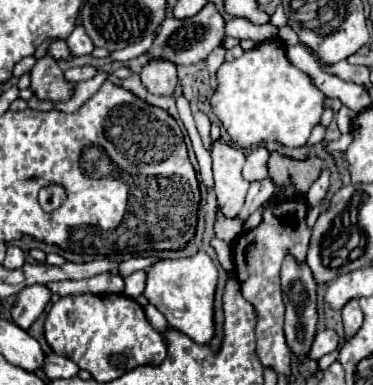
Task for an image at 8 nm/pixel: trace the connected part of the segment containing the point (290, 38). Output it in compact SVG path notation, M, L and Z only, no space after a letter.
M282 26L278 28L280 30L280 40L286 44L286 46L294 46L294 44L302 44L302 40L298 38L298 34L290 28L290 26Z

